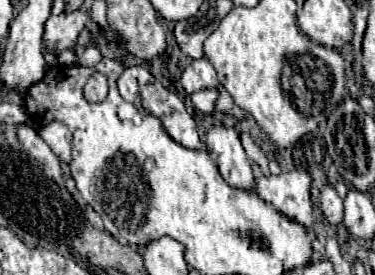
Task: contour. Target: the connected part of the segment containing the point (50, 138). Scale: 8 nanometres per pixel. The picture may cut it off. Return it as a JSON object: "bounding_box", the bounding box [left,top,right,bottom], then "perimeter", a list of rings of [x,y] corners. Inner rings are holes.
{"bounding_box":[39,121,71,163],"perimeter":[[[49,121],[39,127],[39,135],[51,147],[51,151],[65,163],[71,161],[71,131],[61,121]]]}

